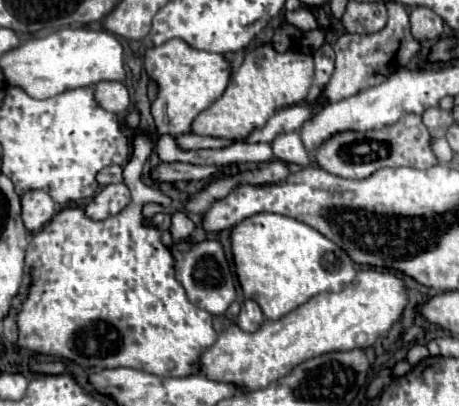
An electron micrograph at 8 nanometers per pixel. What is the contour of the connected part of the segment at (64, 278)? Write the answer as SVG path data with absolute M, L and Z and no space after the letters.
M138 135L134 139L134 151L132 151L132 157L130 161L123 167L123 179L124 183L128 187L131 193L130 205L120 211L118 215L112 215L108 217L106 221L92 221L92 219L86 219L84 217L84 211L80 207L66 207L62 209L60 213L56 213L52 217L52 221L32 237L30 245L28 245L28 251L26 251L26 271L23 280L26 283L27 275L34 277L34 285L30 287L28 295L22 295L22 303L18 307L18 313L16 313L16 324L18 331L20 331L20 337L17 339L18 347L22 349L30 349L30 351L38 351L38 353L46 353L46 355L58 355L58 357L66 357L66 359L72 359L76 361L78 365L82 367L90 367L90 369L116 369L116 367L132 367L132 369L142 369L146 373L152 373L152 375L160 375L160 377L188 377L190 373L198 373L200 371L200 355L204 349L212 347L214 341L216 341L216 331L212 327L212 315L196 305L192 305L186 297L186 291L184 287L176 281L174 277L174 259L172 259L172 253L168 247L162 245L160 241L160 231L154 229L154 227L144 227L142 225L142 207L146 203L162 203L169 202L171 204L171 198L168 195L164 195L160 189L156 187L148 187L142 183L140 175L142 175L142 167L144 167L144 161L148 159L148 155L152 153L152 141L146 137L146 135Z

